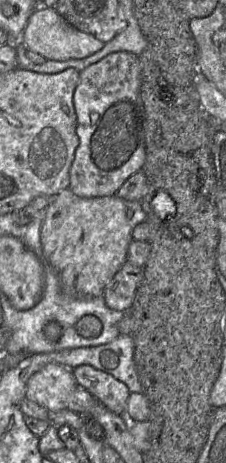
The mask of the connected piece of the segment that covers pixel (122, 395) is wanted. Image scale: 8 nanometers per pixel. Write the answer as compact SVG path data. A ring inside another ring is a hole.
M89 365L75 368L73 375L78 386L88 391L110 411L125 415L131 392L123 382Z

